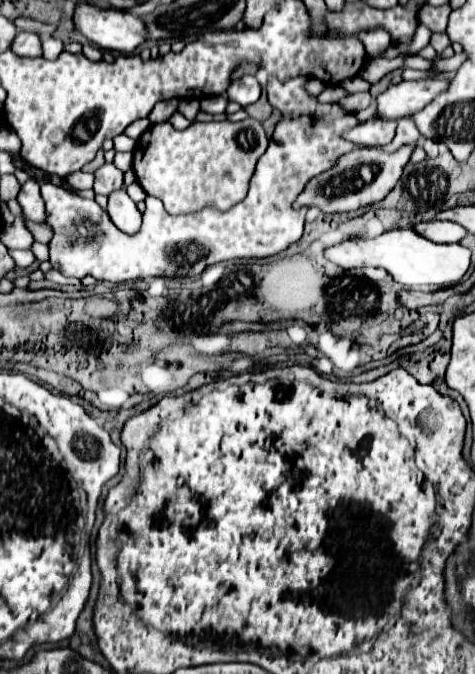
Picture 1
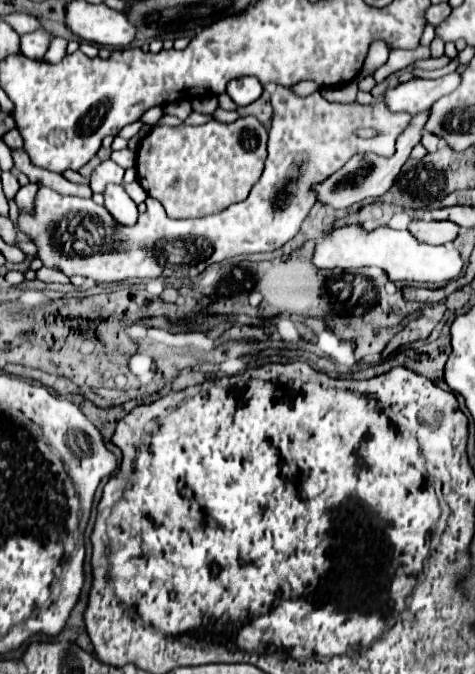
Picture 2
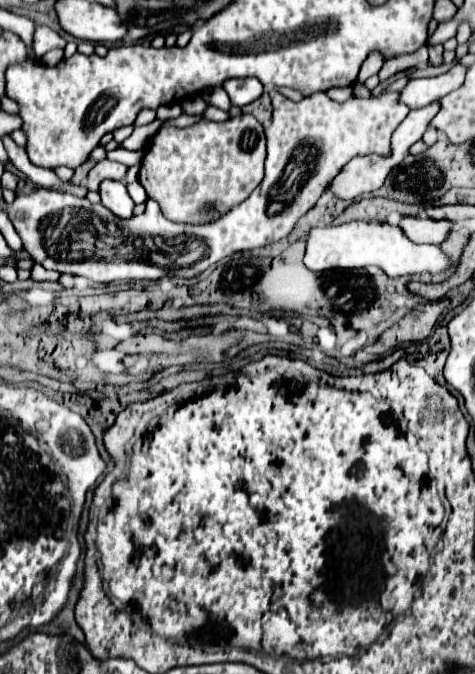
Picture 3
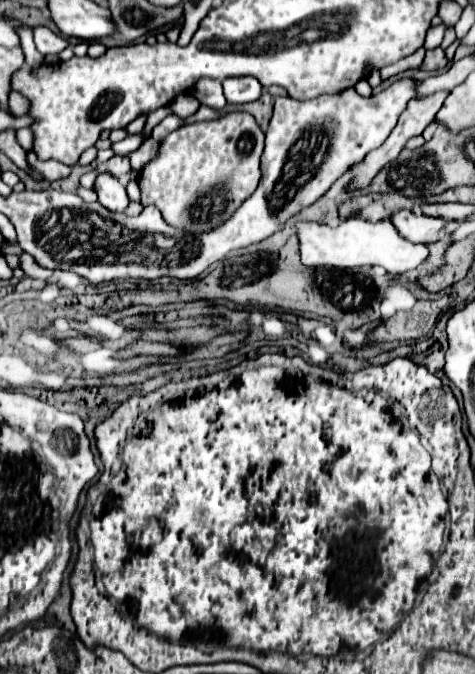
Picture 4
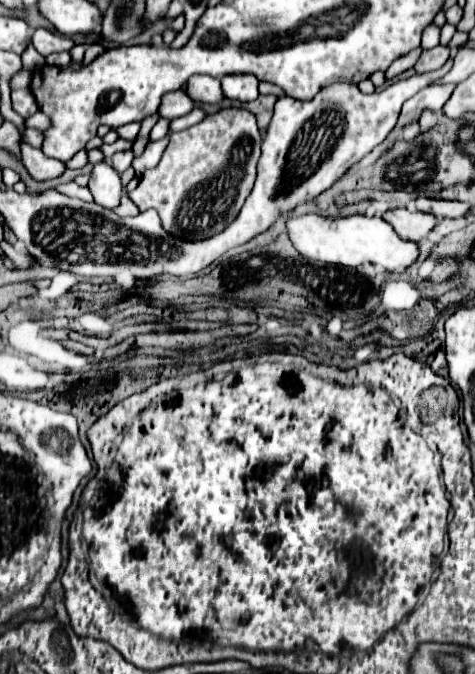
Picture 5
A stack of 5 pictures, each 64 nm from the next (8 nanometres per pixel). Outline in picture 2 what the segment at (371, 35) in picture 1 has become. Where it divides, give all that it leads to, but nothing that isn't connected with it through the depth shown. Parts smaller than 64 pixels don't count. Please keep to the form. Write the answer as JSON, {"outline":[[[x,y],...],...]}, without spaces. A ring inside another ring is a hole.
{"outline":[[[376,41],[376,44],[372,44],[369,47],[367,57],[358,77],[365,78],[371,76],[374,71],[387,61],[389,53],[390,51],[385,42]]]}

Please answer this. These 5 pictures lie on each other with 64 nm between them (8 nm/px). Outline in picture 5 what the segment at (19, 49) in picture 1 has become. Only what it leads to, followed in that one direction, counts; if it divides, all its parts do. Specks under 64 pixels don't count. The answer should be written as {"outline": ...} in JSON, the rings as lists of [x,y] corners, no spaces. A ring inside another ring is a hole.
{"outline":[[[38,28],[38,30],[34,30],[32,44],[42,56],[48,56],[52,52],[68,52],[74,46],[74,40],[70,40],[68,36],[54,34],[46,28]]]}

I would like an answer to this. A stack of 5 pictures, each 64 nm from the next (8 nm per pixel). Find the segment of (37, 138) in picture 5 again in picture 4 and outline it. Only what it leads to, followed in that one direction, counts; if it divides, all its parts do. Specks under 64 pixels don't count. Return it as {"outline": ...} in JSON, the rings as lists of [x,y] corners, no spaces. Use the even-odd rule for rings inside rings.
{"outline":[[[20,128],[16,132],[16,138],[18,138],[18,144],[24,148],[24,150],[32,150],[34,146],[34,134],[30,128]]]}

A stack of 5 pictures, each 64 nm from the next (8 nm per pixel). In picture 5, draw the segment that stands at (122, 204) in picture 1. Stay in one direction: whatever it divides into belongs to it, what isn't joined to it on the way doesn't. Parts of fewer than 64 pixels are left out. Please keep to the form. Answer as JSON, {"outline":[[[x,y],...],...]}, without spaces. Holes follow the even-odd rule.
{"outline":[[[102,160],[94,164],[90,172],[90,184],[88,190],[94,196],[94,202],[104,208],[116,208],[118,200],[122,196],[122,184],[118,172],[108,164],[108,160]]]}

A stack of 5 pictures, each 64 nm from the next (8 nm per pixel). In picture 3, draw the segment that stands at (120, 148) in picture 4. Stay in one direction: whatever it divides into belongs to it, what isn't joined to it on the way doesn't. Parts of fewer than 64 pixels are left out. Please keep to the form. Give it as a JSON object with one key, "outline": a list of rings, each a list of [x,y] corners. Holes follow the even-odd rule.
{"outline":[[[154,120],[152,123],[136,127],[133,133],[121,143],[121,148],[130,151],[140,150],[148,144],[148,141],[159,130],[164,121]]]}

